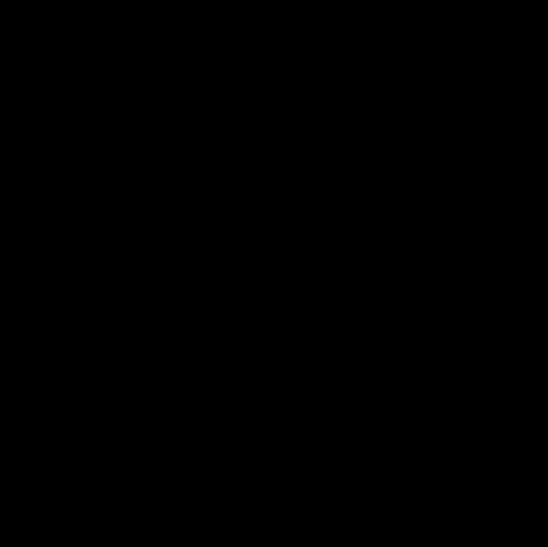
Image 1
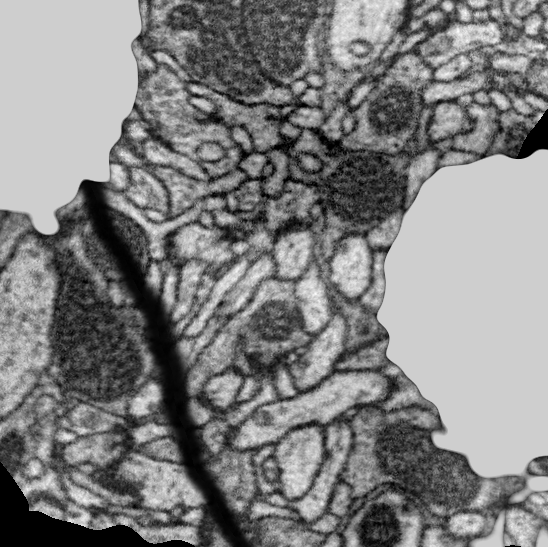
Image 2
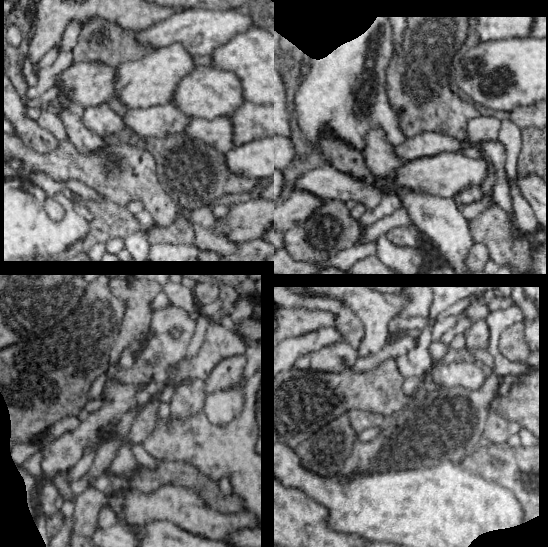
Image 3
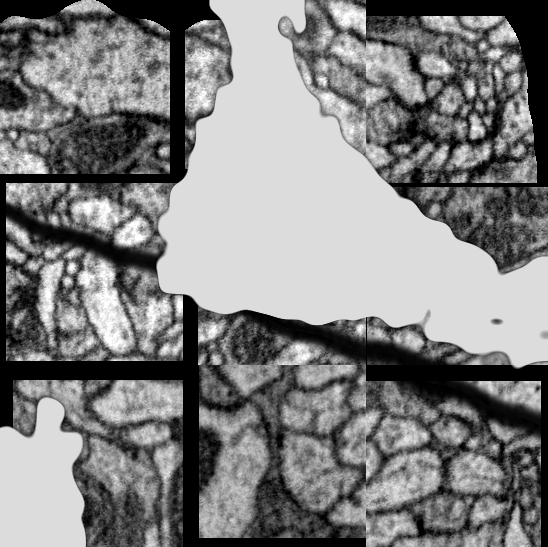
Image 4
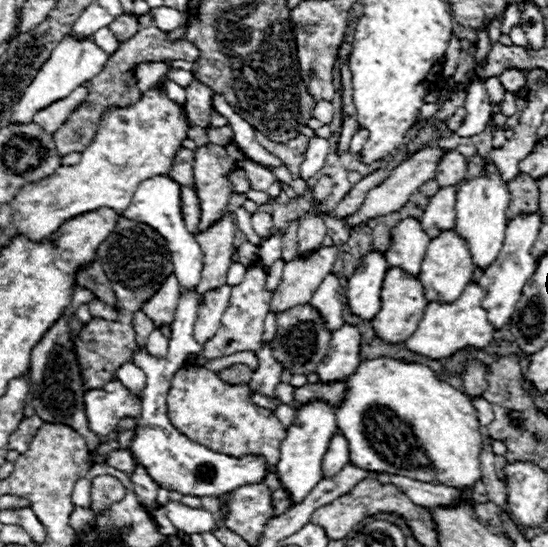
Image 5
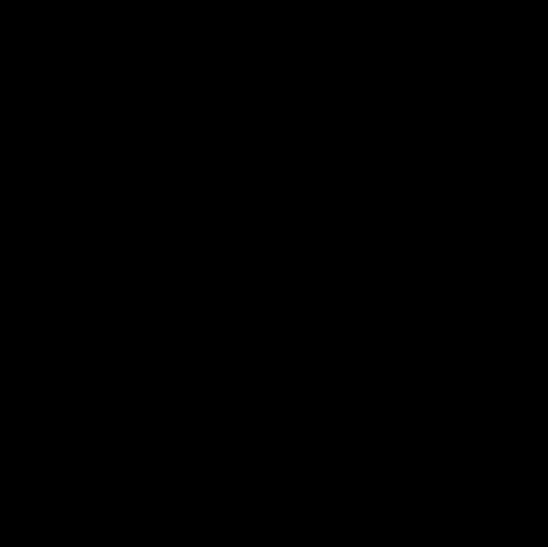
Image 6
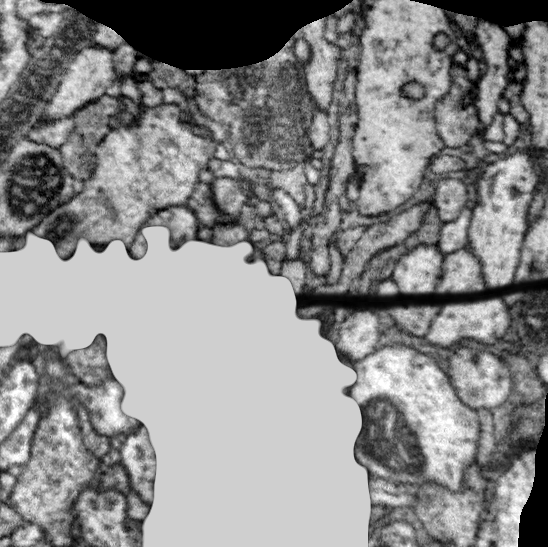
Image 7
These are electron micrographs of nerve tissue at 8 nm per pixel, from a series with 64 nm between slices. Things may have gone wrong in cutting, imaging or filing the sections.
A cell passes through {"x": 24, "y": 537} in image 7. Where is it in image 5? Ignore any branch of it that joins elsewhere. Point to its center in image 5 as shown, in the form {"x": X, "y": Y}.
{"x": 11, "y": 534}

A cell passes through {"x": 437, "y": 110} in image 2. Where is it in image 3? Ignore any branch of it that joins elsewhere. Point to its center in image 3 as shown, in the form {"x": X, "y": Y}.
{"x": 104, "y": 120}

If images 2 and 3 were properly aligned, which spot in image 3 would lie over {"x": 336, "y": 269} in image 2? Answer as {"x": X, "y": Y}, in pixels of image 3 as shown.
{"x": 273, "y": 171}

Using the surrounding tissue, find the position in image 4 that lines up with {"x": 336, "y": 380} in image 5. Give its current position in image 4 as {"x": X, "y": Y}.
{"x": 234, "y": 379}

